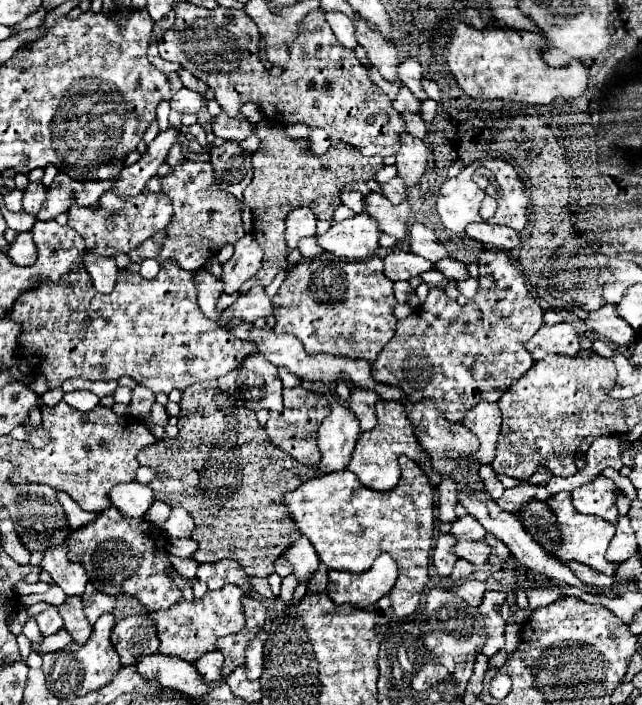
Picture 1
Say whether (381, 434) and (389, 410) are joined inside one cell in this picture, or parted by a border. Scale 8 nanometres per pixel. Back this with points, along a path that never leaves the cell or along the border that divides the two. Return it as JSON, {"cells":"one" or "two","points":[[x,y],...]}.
{"cells":"one","points":[[383,423]]}

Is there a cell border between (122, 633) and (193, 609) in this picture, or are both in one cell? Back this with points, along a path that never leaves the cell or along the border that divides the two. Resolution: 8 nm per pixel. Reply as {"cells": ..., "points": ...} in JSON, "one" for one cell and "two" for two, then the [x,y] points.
{"cells":"two","points":[[150,613],[150,617],[152,617],[153,622],[156,626],[157,636],[159,637],[160,646],[158,653]]}

